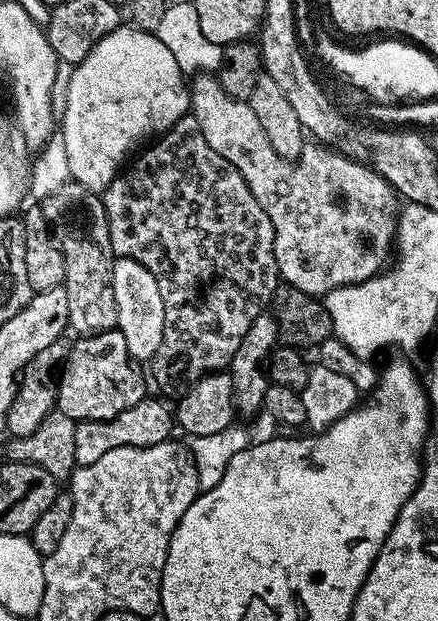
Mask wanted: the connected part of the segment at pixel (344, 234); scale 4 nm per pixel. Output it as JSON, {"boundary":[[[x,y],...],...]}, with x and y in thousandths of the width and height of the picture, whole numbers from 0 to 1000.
{"boundary":[[[452,118],[438,129],[443,134],[432,135],[434,179],[457,201],[457,214],[466,214],[466,227],[475,227],[475,233],[557,285],[566,304],[575,304],[575,317],[584,317],[603,343],[612,343],[612,356],[621,356],[626,370],[635,441],[660,461],[685,465],[696,475],[740,478],[769,462],[840,452],[884,428],[881,415],[888,411],[893,415],[904,391],[913,320],[877,285],[833,261],[808,253],[788,256],[735,233],[699,233],[674,261],[635,251],[568,164],[521,156],[486,119]]]}

